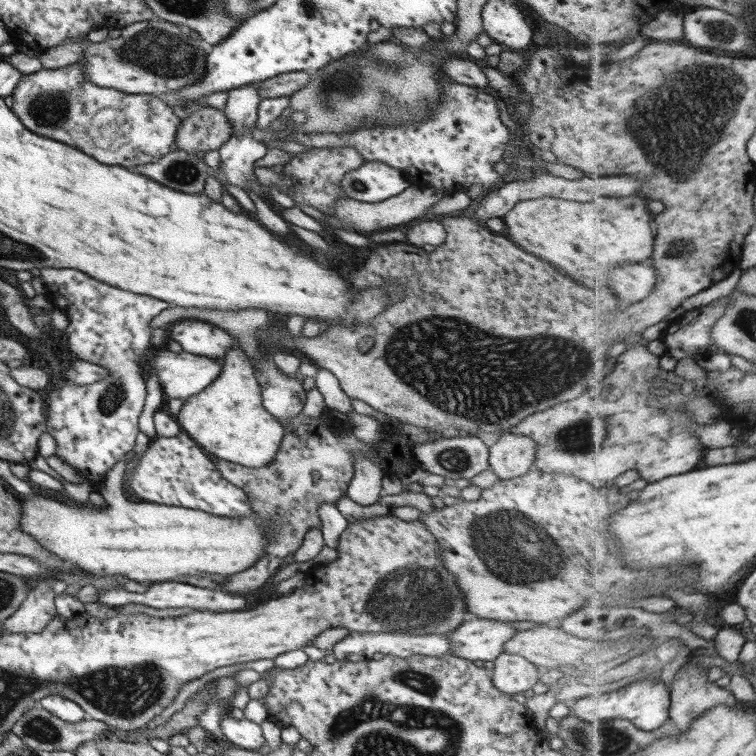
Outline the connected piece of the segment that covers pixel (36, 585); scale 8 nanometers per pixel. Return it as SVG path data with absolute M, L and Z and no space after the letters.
M38 579L32 582L32 588L18 610L9 616L2 626L4 632L12 634L40 632L48 626L56 613L54 596L50 579Z

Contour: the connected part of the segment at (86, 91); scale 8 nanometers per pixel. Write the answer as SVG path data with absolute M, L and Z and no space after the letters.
M72 63L57 69L43 68L34 74L23 75L11 95L14 99L12 108L20 122L34 134L73 146L94 156L98 162L124 168L158 162L169 152L179 149L176 133L183 117L175 113L161 96L125 94L115 89L98 87L85 79L83 68L84 65L80 63Z

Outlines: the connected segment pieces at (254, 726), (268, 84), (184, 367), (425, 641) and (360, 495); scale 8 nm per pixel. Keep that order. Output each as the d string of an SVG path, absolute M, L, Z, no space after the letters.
M230 714L222 718L221 729L228 741L252 751L260 749L265 744L260 724L248 719L236 719Z
M296 71L295 73L278 74L257 82L255 85L261 99L292 97L296 91L306 87L311 78L311 72Z
M166 348L151 352L146 365L158 373L166 396L182 401L210 386L223 369L223 363L216 359L186 351L175 353Z
M353 632L342 641L334 645L332 649L338 661L360 661L361 659L372 659L376 652L385 655L396 655L397 657L408 658L412 655L426 655L440 658L453 652L451 640L445 635L439 634L400 634L399 632Z
M364 454L354 456L354 476L347 488L347 497L360 506L372 506L383 495L384 472Z

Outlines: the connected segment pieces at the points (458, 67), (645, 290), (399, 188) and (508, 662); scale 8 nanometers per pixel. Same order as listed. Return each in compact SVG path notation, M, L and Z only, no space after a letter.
M448 57L439 62L439 66L455 83L460 83L470 87L478 87L480 90L488 90L490 84L488 78L482 72L481 64L460 59L460 57Z
M624 263L611 270L611 286L620 294L625 308L648 298L655 291L657 282L657 270L654 266Z
M365 161L360 168L345 174L341 185L349 198L374 204L400 194L410 184L401 170L378 161Z
M502 652L493 662L491 679L500 692L509 695L524 693L539 681L540 670L522 656Z

